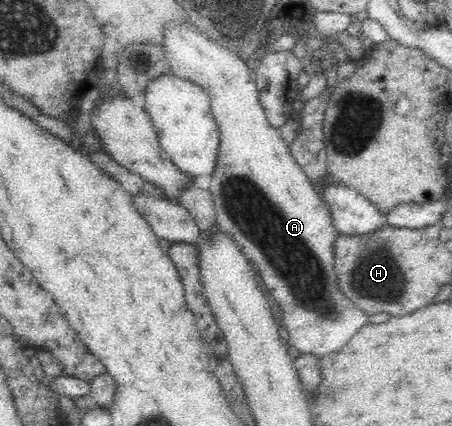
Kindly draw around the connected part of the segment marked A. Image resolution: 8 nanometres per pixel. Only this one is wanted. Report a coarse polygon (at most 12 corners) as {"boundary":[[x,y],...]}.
{"boundary":[[190,19],[171,75],[220,131],[216,222],[320,358],[369,316],[338,289],[338,232],[270,126],[252,64]]}

